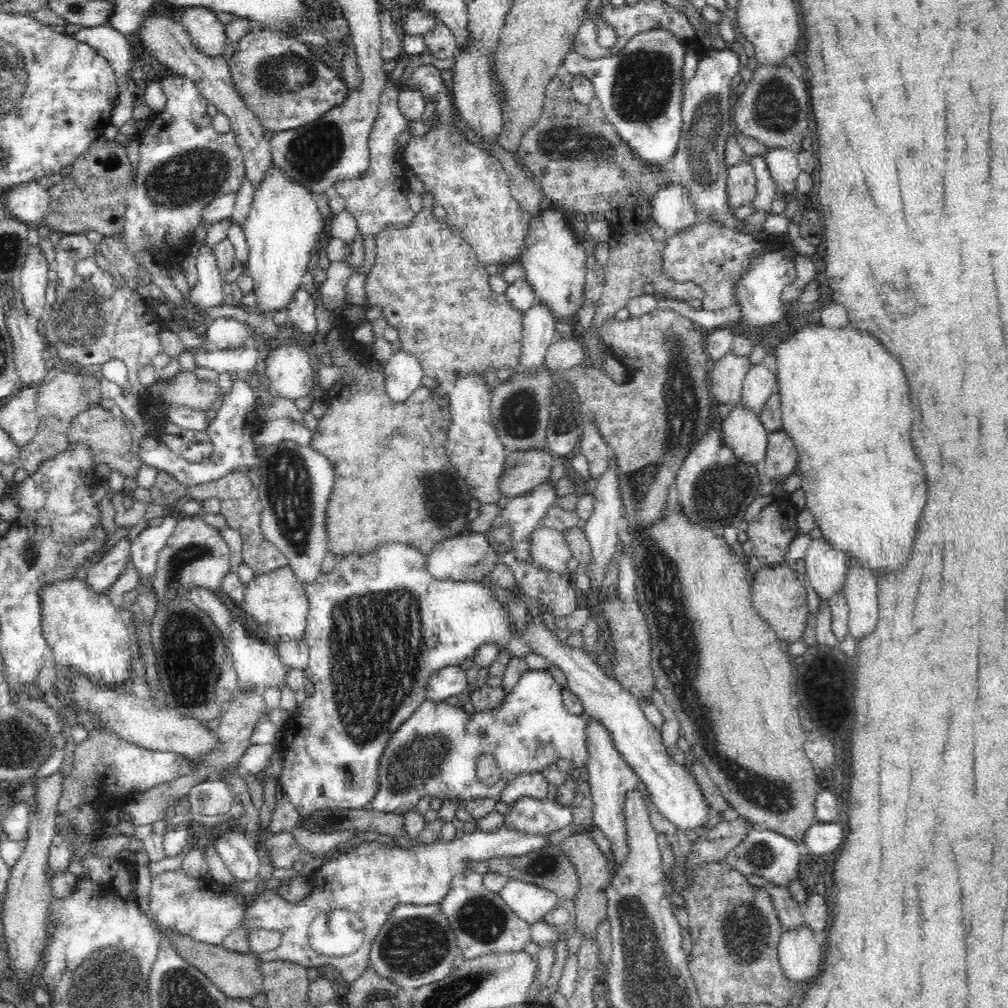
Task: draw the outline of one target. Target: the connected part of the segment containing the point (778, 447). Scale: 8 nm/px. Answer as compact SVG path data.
M786 432L769 433L763 474L776 483L784 483L795 473L799 454L795 442Z

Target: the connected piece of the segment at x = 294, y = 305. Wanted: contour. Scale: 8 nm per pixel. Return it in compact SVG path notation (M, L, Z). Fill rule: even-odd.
M302 285L296 296L288 303L289 324L298 332L299 339L313 335L316 330L316 302Z

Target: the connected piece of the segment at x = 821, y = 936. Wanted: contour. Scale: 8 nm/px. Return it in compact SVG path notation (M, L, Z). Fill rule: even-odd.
M806 924L783 931L778 944L780 967L792 983L808 984L820 975L821 957L827 931L816 932Z

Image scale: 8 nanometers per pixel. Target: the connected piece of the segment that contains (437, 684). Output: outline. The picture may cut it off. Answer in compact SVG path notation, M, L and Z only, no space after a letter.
M460 665L437 670L428 681L426 696L438 703L450 702L468 686L466 671Z

